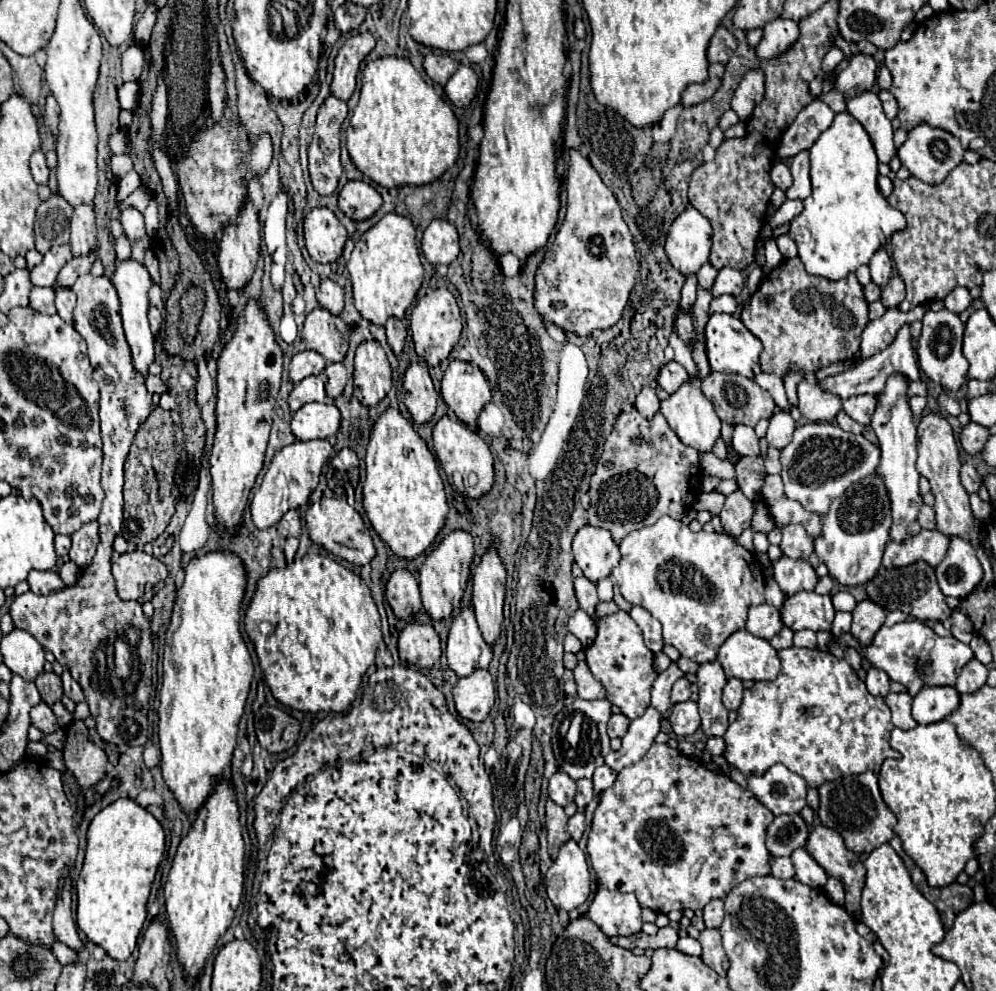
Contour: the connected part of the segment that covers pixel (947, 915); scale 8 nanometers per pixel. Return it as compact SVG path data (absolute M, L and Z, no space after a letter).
M892 837L890 845L894 847L894 851L900 855L900 859L906 863L906 867L910 869L910 875L912 875L912 881L916 883L918 891L938 909L940 917L942 917L942 923L944 923L944 929L950 929L952 923L954 923L954 917L956 913L964 911L972 901L972 889L968 885L960 885L960 883L950 883L946 887L930 887L922 869L904 853L902 849L902 843L898 837Z

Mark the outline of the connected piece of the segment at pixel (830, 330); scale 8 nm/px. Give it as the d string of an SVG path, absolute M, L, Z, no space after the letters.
M794 257L784 259L762 279L758 291L742 307L742 323L764 345L760 353L764 373L776 373L780 379L792 369L812 375L830 363L858 355L858 335L868 325L868 303L854 273L840 281L812 277L806 273L800 257Z

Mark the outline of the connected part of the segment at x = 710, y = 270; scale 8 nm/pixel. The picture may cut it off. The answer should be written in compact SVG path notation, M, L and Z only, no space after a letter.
M704 265L700 271L698 271L698 285L704 287L706 291L710 291L710 285L714 285L714 277L718 275L718 271L712 267L712 265Z

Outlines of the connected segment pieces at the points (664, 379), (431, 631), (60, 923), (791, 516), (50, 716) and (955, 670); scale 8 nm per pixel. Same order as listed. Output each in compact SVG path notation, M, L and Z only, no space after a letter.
M672 361L668 363L664 369L660 369L660 377L658 377L658 385L666 391L666 393L676 393L684 383L688 381L688 373L686 369Z
M408 623L398 639L400 659L416 667L432 667L440 659L440 637L432 625Z
M72 875L66 877L62 893L56 901L56 909L54 909L54 935L58 939L62 939L70 949L80 951L84 945L78 937L78 929L76 923L72 919Z
M766 475L764 487L762 487L762 499L766 501L766 507L778 527L788 525L788 523L798 523L804 525L806 531L816 539L822 531L822 519L816 513L808 513L798 505L796 501L790 501L784 495L784 485L780 475Z
M40 701L36 707L32 707L30 717L32 717L32 725L36 725L44 735L54 733L58 729L58 721L56 721L52 709L44 701Z
M902 621L894 627L880 627L880 631L876 633L874 641L870 647L862 649L856 639L852 639L850 633L844 633L840 637L842 647L856 647L860 651L862 657L866 657L872 665L876 665L878 669L886 671L890 675L890 679L902 683L908 691L908 695L914 697L914 693L918 693L918 689L924 689L926 685L934 685L934 687L954 687L958 681L958 673L962 671L962 667L974 657L970 645L954 639L954 637L938 637L932 627L928 627L922 621Z

